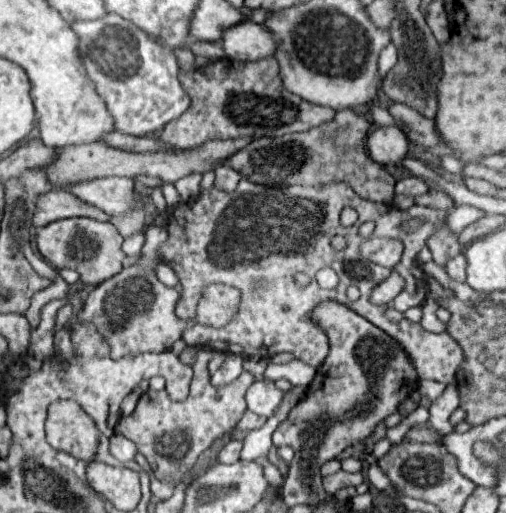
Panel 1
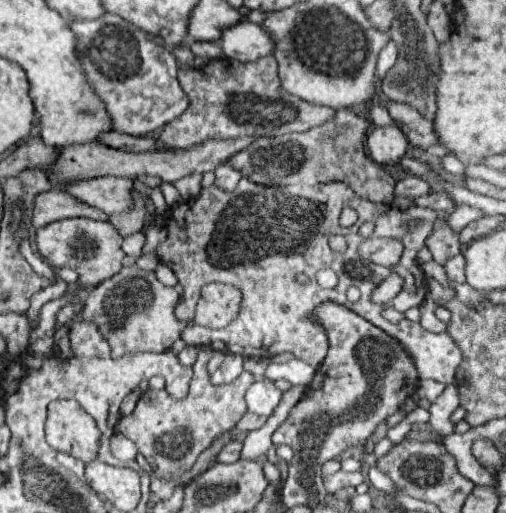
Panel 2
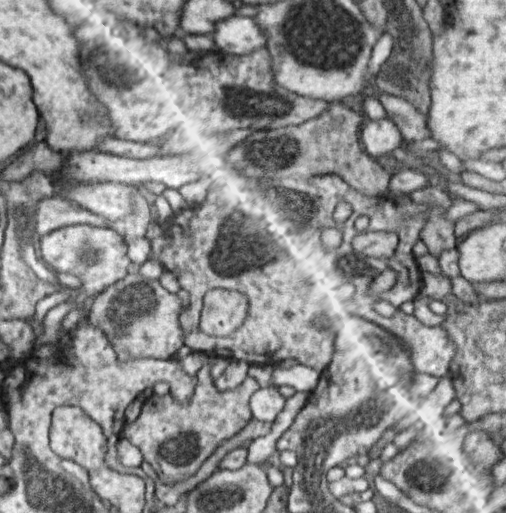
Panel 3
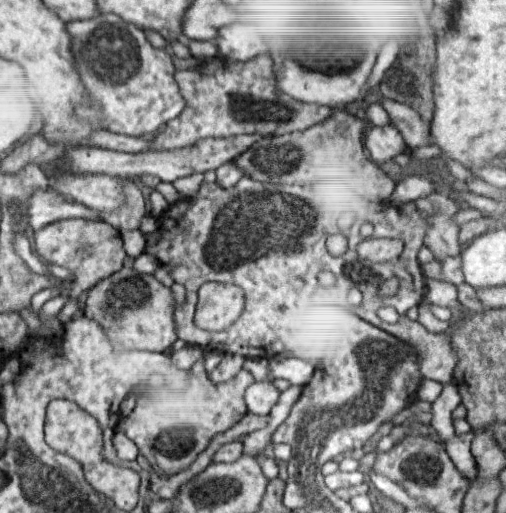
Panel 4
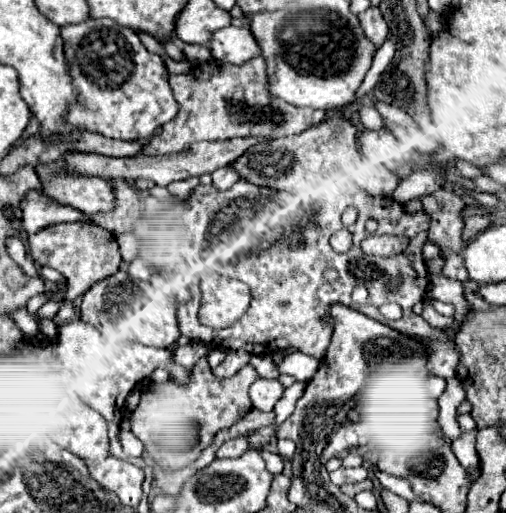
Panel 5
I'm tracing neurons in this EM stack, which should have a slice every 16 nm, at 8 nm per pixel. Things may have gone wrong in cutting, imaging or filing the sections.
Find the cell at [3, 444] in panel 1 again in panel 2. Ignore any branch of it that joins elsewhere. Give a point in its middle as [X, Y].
[0, 438]

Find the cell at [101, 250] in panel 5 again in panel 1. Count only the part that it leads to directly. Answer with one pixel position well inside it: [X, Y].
[93, 249]

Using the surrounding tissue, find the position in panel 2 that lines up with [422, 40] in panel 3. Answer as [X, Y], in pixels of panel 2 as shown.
[427, 47]

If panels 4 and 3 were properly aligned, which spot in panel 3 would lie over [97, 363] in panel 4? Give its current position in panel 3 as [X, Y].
[102, 370]

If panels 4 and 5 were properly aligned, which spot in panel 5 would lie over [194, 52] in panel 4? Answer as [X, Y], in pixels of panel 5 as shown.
[189, 56]

